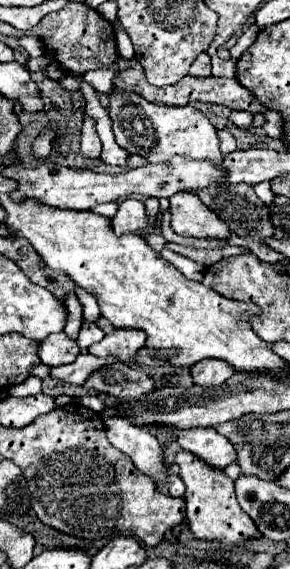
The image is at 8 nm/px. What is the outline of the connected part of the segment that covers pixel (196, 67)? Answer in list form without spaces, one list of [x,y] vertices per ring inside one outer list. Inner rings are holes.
[[[201,53],[191,65],[189,75],[191,77],[211,77],[211,57],[207,53]]]

